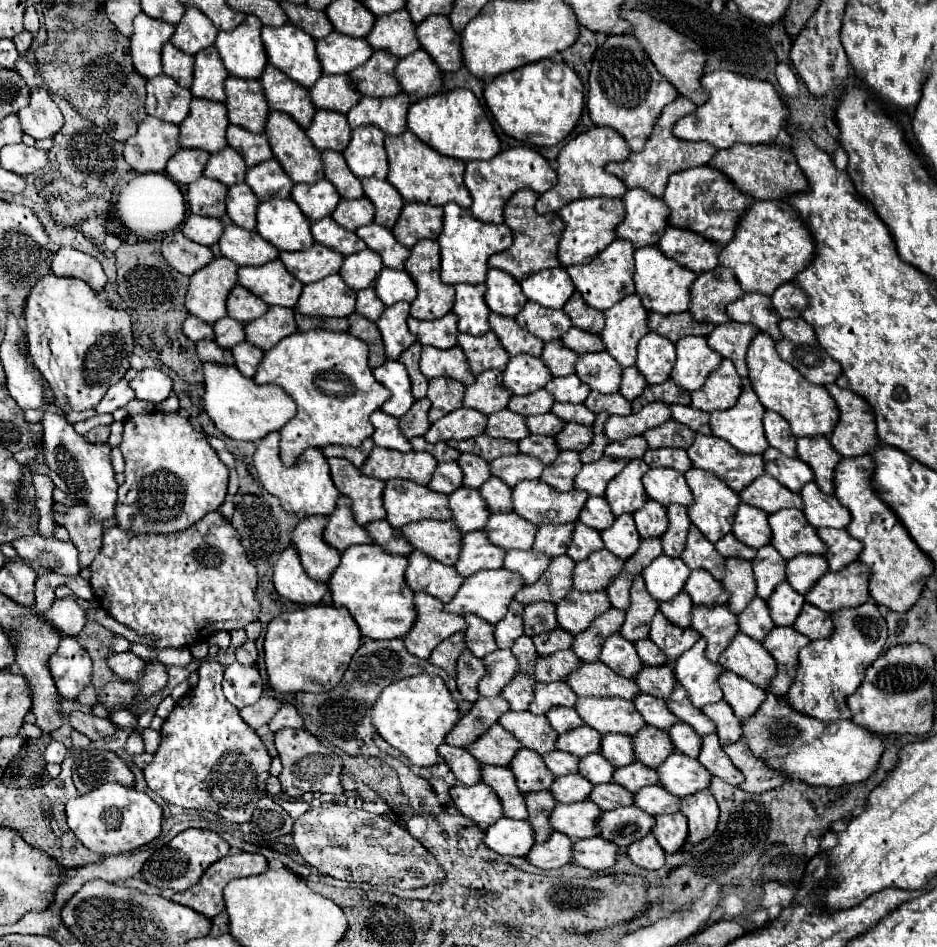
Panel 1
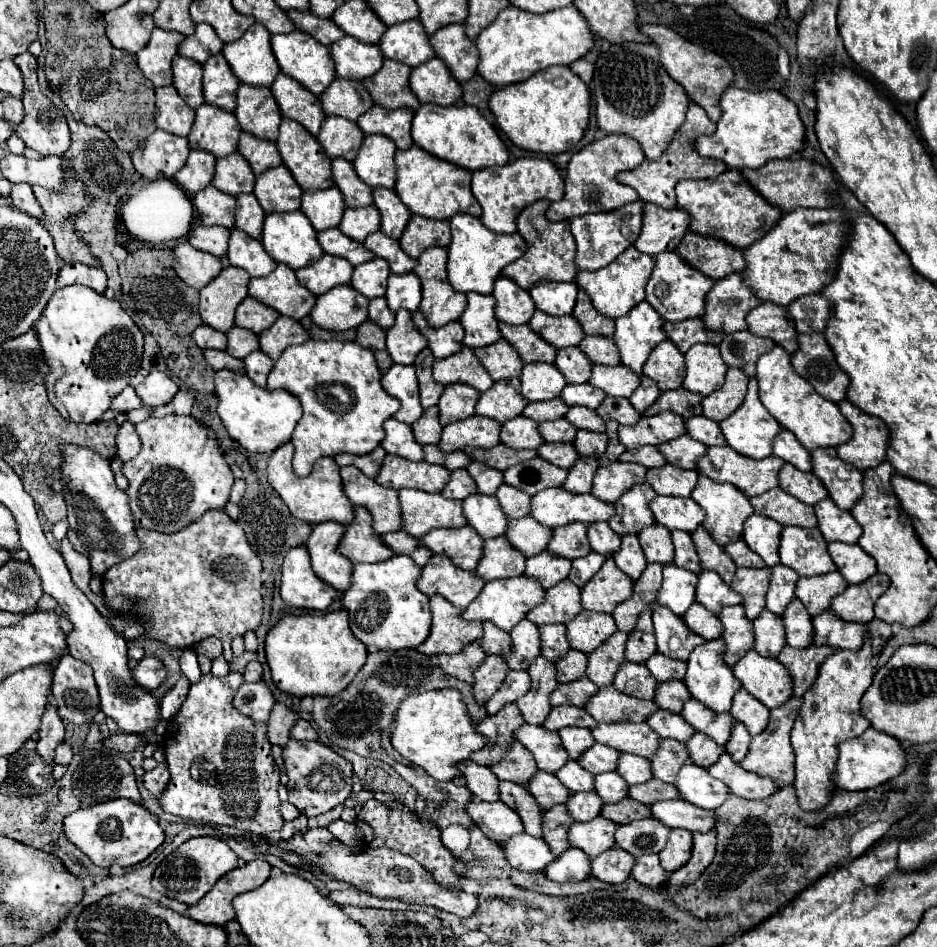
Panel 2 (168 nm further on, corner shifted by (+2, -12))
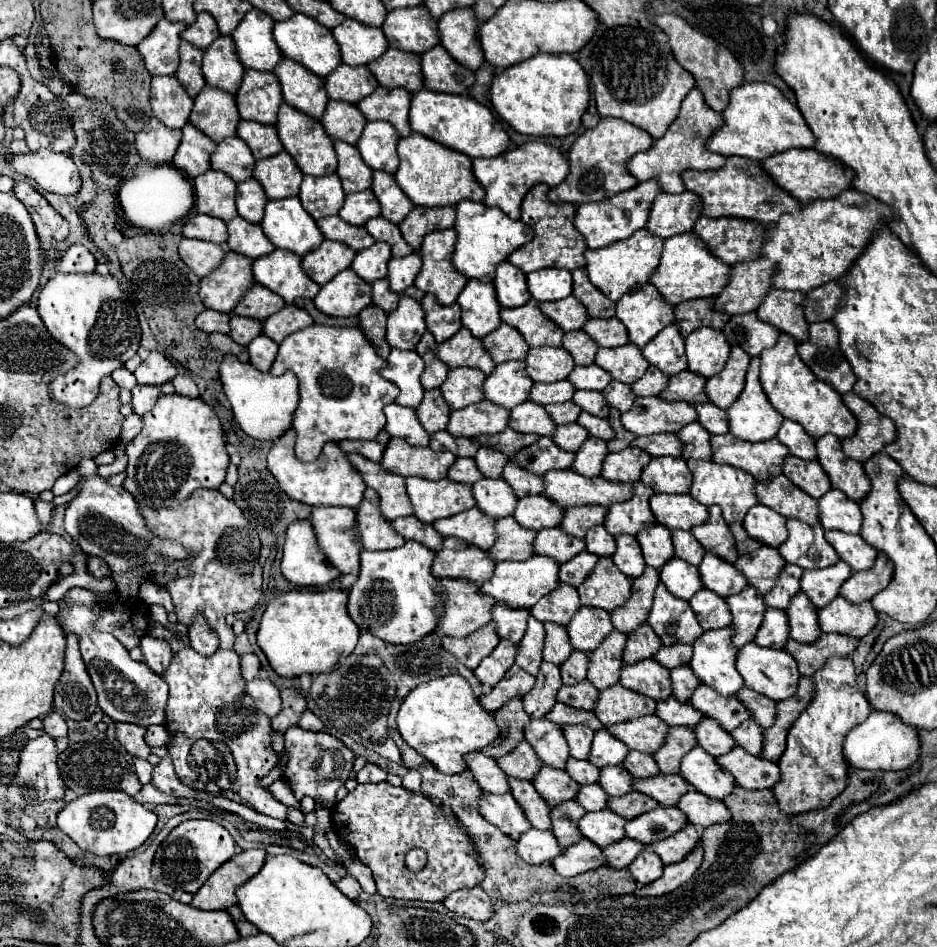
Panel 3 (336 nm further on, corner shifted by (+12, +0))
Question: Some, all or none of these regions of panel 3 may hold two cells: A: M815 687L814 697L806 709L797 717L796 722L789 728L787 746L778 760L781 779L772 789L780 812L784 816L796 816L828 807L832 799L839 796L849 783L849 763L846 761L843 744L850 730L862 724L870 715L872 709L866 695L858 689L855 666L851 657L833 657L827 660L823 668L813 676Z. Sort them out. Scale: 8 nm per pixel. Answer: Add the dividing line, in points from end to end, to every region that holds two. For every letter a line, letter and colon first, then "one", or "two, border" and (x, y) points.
A: one

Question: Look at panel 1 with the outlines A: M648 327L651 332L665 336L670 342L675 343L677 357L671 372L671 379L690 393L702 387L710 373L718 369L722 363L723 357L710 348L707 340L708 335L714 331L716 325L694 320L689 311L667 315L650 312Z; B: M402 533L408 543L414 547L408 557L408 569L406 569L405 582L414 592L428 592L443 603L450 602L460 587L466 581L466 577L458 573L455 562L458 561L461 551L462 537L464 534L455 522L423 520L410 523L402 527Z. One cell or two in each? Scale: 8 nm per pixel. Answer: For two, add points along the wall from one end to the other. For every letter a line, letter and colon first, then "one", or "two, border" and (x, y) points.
A: two, border (706, 337), (704, 335), (687, 335), (681, 337), (675, 343)
B: two, border (414, 550), (419, 549), (441, 563), (454, 565)

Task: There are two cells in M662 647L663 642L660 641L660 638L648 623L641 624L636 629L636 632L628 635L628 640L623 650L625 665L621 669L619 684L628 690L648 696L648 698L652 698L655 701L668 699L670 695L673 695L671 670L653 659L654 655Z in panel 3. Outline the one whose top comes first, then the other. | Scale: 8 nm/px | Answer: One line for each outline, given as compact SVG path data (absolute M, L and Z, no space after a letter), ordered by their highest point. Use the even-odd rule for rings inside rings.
M648 623L641 624L636 632L628 635L628 640L623 650L625 665L637 664L641 660L653 658L658 650L663 647L657 634Z
M653 658L641 660L637 664L624 665L619 684L655 701L668 699L673 695L671 670Z

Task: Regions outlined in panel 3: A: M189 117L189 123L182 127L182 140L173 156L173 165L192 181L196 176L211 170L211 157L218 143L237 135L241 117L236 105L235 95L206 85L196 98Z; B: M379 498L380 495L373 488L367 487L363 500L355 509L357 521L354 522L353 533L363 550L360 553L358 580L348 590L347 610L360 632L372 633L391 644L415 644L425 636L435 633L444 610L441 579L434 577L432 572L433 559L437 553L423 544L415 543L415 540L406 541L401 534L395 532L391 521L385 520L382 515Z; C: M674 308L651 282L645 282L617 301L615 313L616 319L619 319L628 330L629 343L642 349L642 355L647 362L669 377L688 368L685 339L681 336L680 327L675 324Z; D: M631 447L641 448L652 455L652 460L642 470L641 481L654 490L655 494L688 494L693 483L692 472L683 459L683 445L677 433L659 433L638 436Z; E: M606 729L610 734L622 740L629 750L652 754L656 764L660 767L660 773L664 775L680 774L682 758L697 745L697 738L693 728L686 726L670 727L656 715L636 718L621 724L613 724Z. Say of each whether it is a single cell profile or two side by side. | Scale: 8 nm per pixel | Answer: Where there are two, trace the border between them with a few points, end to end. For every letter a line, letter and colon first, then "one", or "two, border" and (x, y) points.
A: two, border (189, 123), (195, 125), (217, 143)
B: two, border (406, 543), (391, 549), (363, 549)
C: two, border (674, 323), (666, 325), (643, 349)
D: two, border (652, 457), (672, 455), (682, 459)
E: two, border (671, 727), (663, 743), (653, 755)

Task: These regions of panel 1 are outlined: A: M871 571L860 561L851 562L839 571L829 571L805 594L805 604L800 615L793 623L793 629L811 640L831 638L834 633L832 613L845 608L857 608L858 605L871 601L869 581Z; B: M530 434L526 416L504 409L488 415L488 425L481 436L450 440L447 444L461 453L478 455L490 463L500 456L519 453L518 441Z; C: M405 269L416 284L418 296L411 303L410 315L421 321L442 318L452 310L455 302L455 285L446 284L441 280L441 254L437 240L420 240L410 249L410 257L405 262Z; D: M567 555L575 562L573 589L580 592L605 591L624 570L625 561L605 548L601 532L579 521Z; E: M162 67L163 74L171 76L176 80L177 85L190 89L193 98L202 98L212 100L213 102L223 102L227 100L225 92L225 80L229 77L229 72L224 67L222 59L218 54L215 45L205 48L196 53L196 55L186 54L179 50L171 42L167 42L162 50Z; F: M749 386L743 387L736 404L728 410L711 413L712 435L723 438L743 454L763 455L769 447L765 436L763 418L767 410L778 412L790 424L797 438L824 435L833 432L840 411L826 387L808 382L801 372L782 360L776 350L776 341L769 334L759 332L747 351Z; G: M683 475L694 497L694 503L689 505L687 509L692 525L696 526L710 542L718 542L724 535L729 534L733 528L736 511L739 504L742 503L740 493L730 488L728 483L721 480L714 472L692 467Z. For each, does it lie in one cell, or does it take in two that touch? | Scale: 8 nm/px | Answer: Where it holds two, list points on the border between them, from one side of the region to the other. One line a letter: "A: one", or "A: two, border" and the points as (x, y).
A: two, border (805, 602), (808, 601), (831, 613)
B: two, border (484, 433), (501, 438), (517, 441)
C: one
D: two, border (604, 547), (593, 552), (582, 561), (575, 563)
E: two, border (195, 55), (193, 72), (190, 89)
F: two, border (750, 383), (757, 398), (767, 409)
G: one

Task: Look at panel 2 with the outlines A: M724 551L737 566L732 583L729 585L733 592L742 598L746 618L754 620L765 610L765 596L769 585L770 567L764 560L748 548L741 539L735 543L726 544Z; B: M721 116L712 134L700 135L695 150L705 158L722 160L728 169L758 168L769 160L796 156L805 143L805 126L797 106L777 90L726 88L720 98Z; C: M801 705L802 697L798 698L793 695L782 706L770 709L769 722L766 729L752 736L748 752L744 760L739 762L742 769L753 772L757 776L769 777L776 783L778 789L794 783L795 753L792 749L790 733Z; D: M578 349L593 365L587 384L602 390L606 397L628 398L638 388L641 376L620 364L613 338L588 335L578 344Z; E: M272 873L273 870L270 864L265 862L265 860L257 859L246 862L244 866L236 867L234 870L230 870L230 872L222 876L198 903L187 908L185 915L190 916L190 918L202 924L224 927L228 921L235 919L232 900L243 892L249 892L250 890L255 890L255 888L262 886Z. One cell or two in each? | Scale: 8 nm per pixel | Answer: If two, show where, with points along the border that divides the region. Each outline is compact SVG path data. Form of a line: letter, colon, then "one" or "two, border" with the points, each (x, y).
A: two, border (737, 567), (751, 567), (765, 567)
B: one
C: one
D: two, border (619, 364), (604, 365), (602, 363), (595, 363), (593, 365)
E: one

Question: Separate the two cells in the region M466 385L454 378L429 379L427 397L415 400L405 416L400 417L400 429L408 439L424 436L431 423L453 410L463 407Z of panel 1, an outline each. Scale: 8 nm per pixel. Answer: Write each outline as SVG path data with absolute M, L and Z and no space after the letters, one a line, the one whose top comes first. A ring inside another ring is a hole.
M436 377L429 379L427 398L431 400L429 410L431 423L440 420L453 410L463 407L466 385L454 378Z
M427 397L415 400L405 416L400 417L400 429L408 439L424 436L430 429L429 410L432 407L431 400Z

